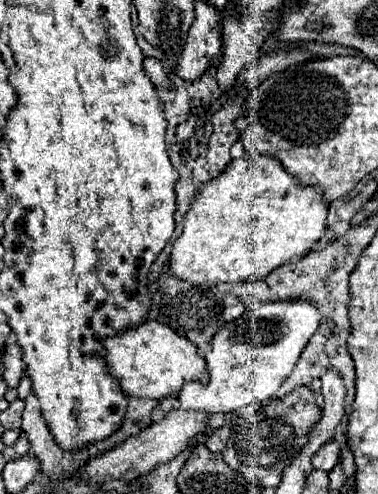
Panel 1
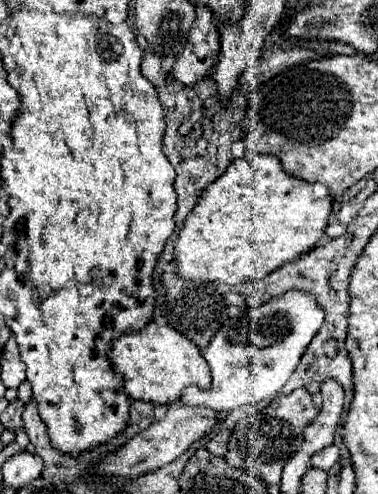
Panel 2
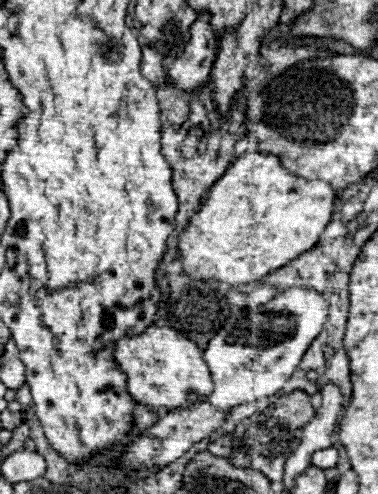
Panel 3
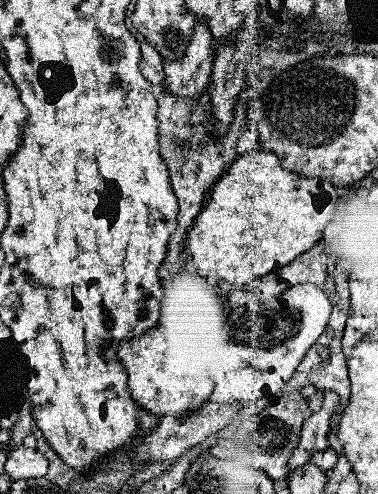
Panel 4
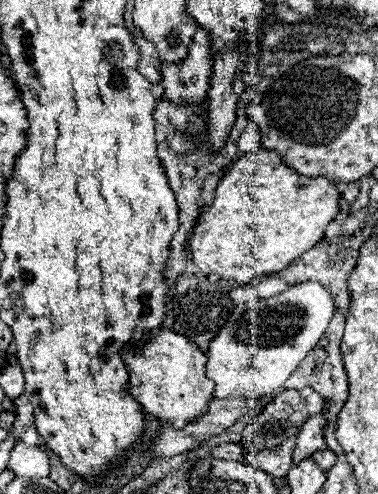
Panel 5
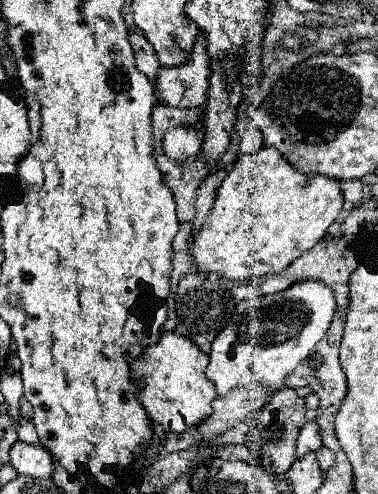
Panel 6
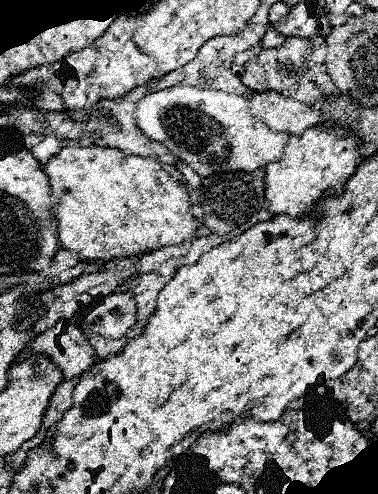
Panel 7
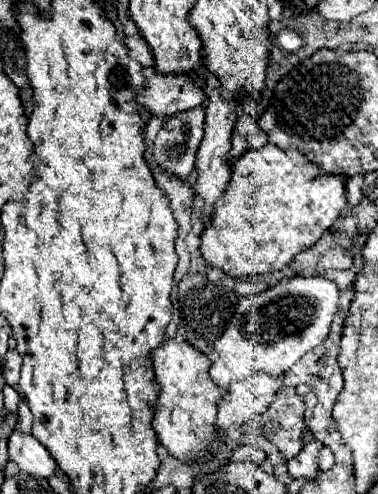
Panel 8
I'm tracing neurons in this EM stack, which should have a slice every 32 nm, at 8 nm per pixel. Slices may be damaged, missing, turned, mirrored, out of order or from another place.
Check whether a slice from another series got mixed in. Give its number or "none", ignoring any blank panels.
none

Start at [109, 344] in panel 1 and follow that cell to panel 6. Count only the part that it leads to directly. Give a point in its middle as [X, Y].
[177, 395]

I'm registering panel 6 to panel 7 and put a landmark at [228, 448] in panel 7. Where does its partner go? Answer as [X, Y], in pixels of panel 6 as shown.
[4, 159]

